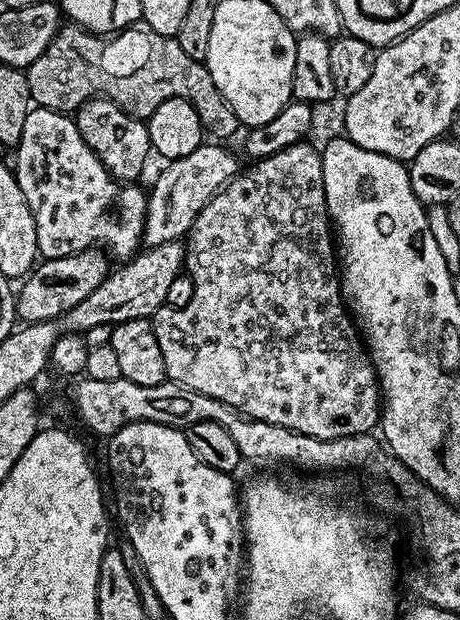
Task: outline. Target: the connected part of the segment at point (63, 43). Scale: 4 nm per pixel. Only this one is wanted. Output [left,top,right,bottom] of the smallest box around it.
[25,21,239,141]

